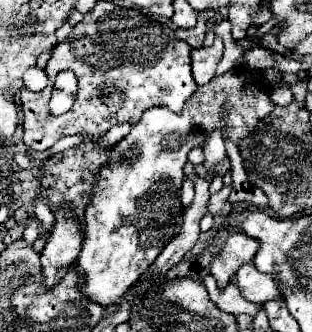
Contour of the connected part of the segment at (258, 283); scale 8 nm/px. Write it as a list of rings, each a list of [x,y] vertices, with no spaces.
[[[253,263],[239,267],[235,277],[237,277],[237,287],[241,295],[251,303],[261,305],[263,301],[269,301],[271,297],[281,297],[279,287],[275,285],[273,277],[267,273],[259,273]]]

